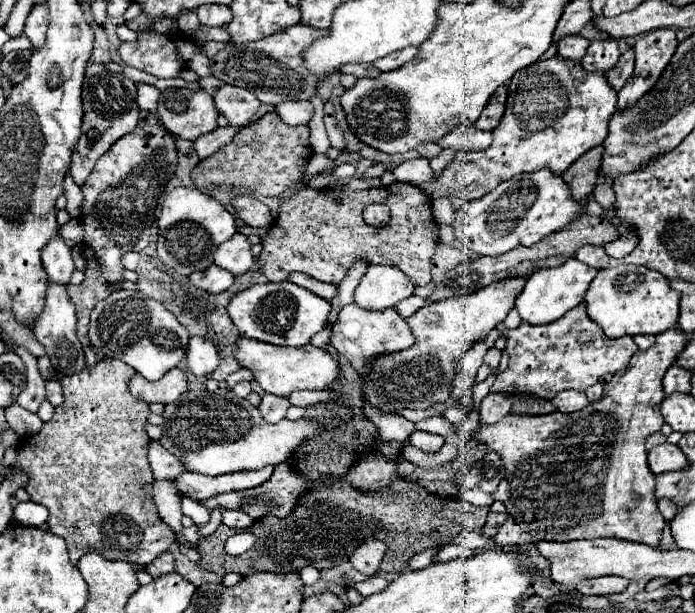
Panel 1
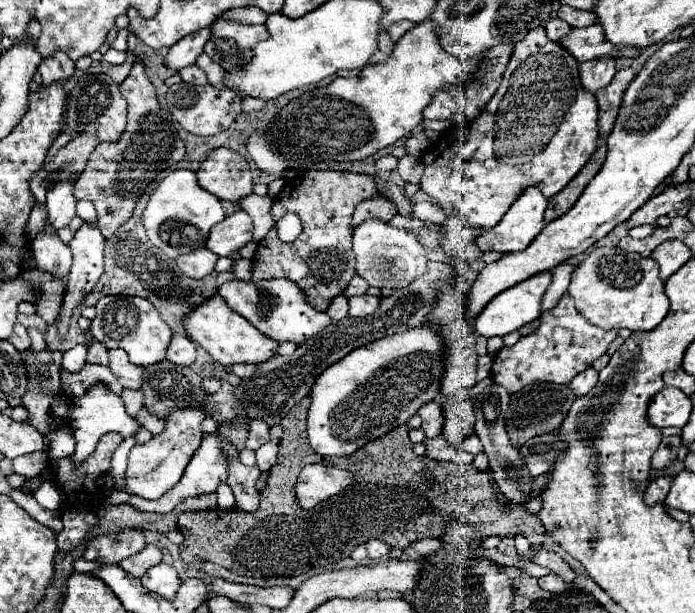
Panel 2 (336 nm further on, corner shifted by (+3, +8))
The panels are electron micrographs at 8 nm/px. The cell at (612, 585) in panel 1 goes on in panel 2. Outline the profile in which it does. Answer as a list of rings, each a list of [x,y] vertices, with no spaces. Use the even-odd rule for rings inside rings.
[[[540,549],[540,551],[532,557],[532,561],[534,561],[534,563],[538,563],[538,565],[542,565],[542,567],[550,567],[550,569],[552,569],[552,573],[560,575],[560,577],[562,577],[562,579],[566,579],[568,583],[572,583],[572,581],[574,581],[574,577],[576,577],[574,569],[570,569],[570,565],[566,565],[566,561],[564,561],[558,553],[554,553],[554,551]]]

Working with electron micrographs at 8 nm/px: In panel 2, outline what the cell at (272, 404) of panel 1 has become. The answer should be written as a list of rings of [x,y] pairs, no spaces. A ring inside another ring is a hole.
[[[252,421],[250,425],[252,425],[252,429],[250,429],[250,433],[248,433],[246,449],[256,451],[258,447],[262,447],[264,443],[268,443],[268,441],[270,441],[270,435],[268,435],[268,425],[264,425],[264,421]]]

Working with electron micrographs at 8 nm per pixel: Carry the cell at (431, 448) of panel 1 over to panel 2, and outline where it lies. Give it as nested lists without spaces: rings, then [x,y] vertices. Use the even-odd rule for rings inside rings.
[[[428,401],[418,409],[418,415],[422,419],[422,431],[426,437],[438,437],[442,429],[442,407],[436,401]]]

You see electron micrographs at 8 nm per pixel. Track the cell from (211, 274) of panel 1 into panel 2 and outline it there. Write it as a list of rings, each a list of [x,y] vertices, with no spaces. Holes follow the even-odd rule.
[[[206,247],[194,249],[194,251],[186,253],[186,255],[176,257],[178,269],[184,275],[192,277],[192,279],[200,279],[200,277],[206,277],[208,273],[212,273],[216,261],[218,261],[218,257],[210,249],[206,249]]]

